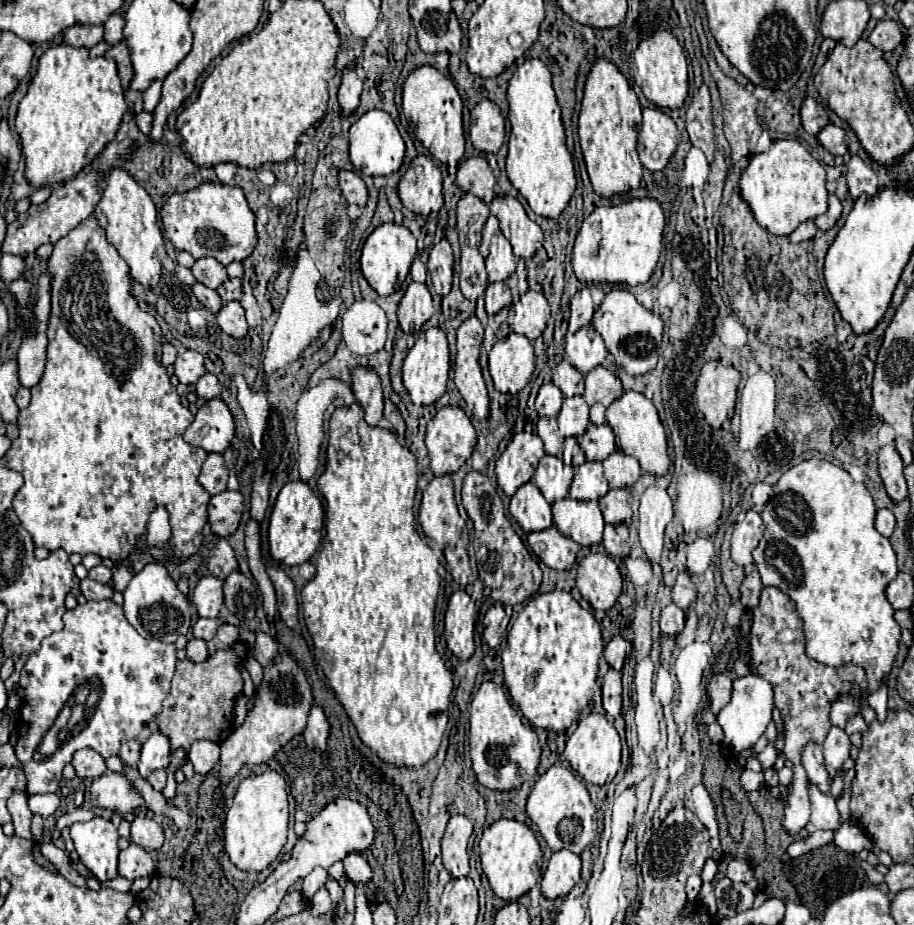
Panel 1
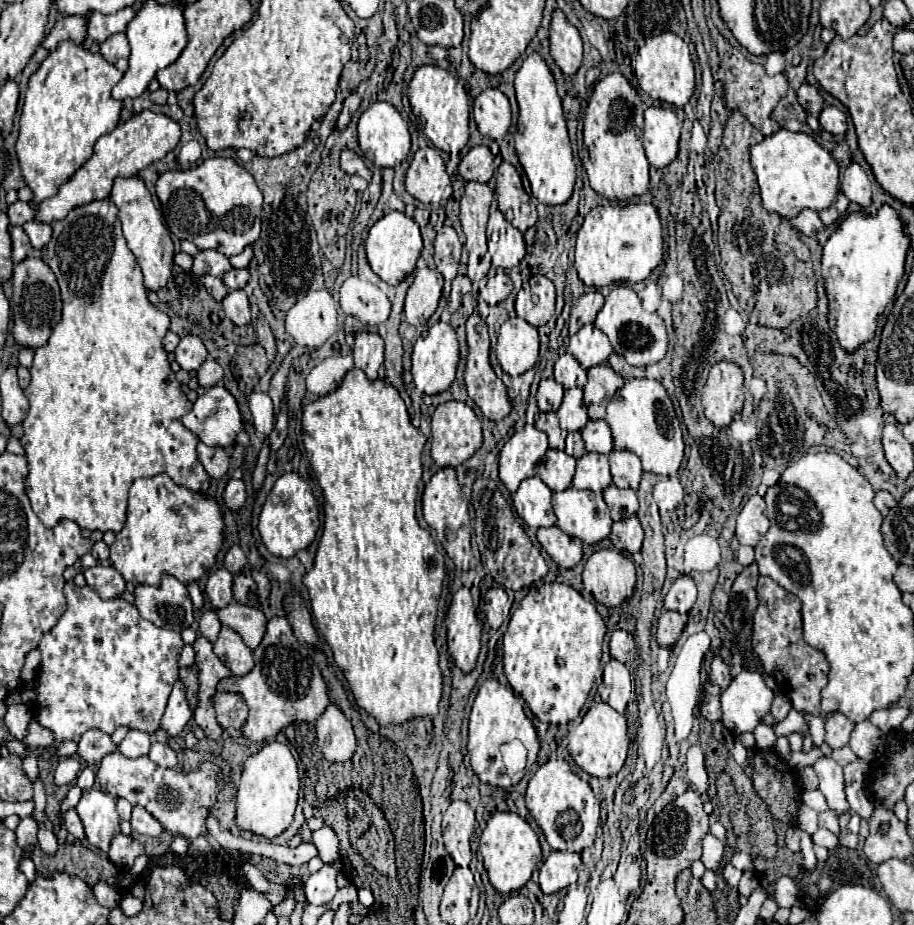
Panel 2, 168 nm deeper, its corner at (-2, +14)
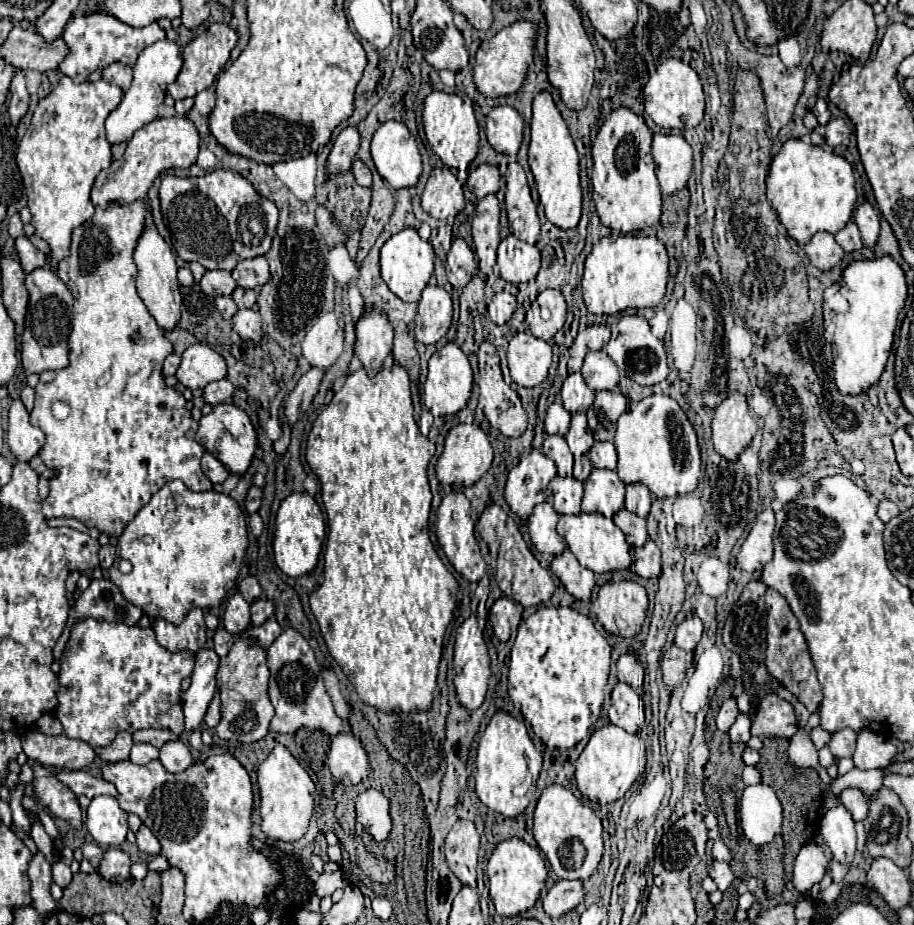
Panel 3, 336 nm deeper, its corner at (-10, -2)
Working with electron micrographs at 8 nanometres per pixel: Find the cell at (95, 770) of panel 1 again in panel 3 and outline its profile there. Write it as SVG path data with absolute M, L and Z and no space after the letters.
M118 732L114 742L110 746L96 748L96 754L106 762L120 762L120 760L128 760L130 748L132 748L132 734L130 732Z

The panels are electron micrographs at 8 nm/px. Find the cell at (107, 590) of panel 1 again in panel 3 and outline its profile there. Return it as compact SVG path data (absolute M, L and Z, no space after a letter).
M106 578L92 580L90 586L80 594L76 604L70 610L69 618L62 635L54 647L54 659L60 659L70 636L70 629L78 619L112 620L134 626L142 616L138 606L132 606L124 600L120 590Z

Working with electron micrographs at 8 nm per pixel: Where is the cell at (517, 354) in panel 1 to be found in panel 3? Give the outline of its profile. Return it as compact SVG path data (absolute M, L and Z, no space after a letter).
M518 332L508 346L510 376L518 386L536 386L548 376L552 364L552 348L548 342L532 336L530 332Z

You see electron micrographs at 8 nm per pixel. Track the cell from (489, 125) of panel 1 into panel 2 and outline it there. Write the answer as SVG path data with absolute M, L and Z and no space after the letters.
M486 88L474 100L474 120L482 136L502 140L510 128L510 104L498 88Z

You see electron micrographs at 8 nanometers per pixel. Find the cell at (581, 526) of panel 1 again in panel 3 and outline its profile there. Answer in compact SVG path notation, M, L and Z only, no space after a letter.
M578 514L578 516L560 516L558 534L568 542L568 548L578 558L578 562L592 570L594 574L606 574L616 570L626 570L632 564L630 546L624 540L622 530L602 514Z

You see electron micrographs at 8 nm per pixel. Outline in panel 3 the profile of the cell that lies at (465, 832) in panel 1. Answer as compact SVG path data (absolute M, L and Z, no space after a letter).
M458 820L446 836L444 854L456 878L476 888L476 858L480 850L480 836L470 820Z

